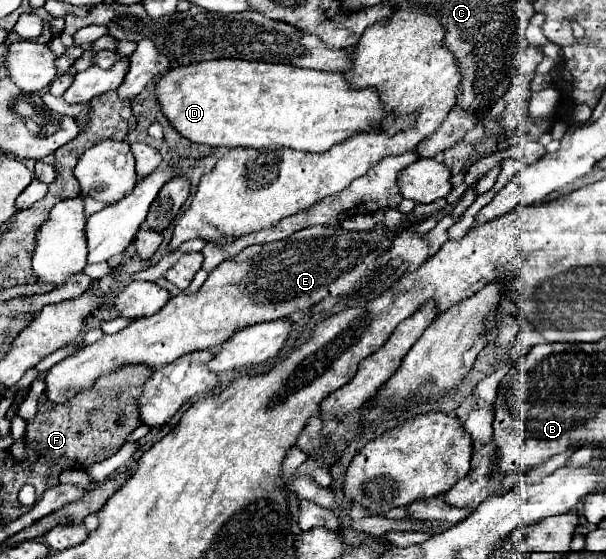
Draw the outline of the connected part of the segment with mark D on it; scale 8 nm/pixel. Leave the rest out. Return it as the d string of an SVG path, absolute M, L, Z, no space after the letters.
M231 58L167 70L155 82L155 98L183 138L215 148L285 146L325 152L353 132L375 130L383 114L377 90L351 90L339 72Z

